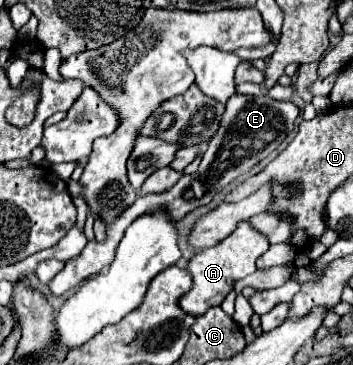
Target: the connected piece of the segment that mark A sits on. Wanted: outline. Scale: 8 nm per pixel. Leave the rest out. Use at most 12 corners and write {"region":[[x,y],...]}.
{"region":[[251,224],[197,252],[181,308],[201,316],[269,248]]}

